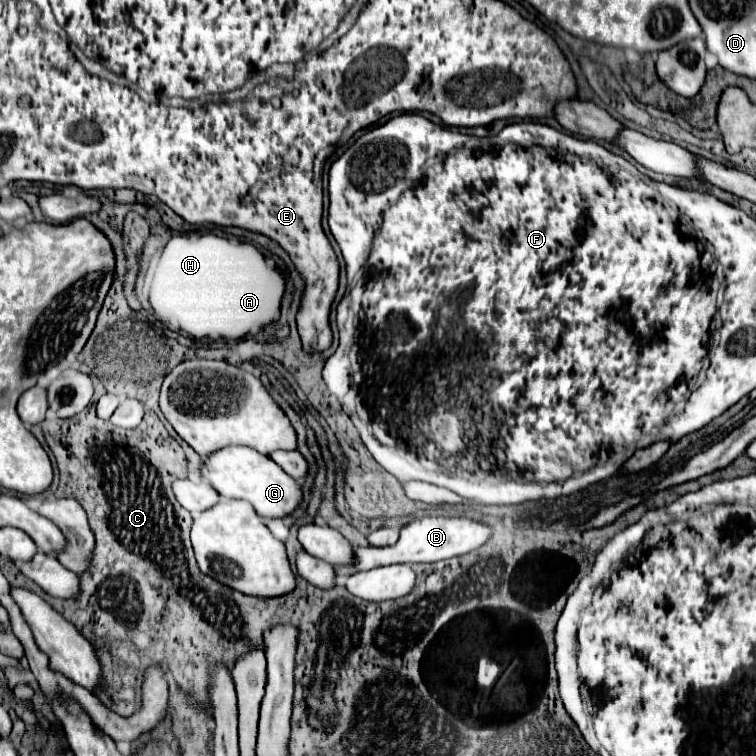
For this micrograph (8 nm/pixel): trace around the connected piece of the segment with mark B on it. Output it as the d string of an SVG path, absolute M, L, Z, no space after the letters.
M423 516L411 520L403 530L395 546L387 548L355 548L355 564L347 568L335 568L337 576L349 576L361 570L371 570L375 566L387 566L387 564L415 564L415 562L439 562L445 558L455 558L461 554L467 554L475 548L479 548L487 538L491 536L491 528L469 520L469 518L449 518L449 516Z

